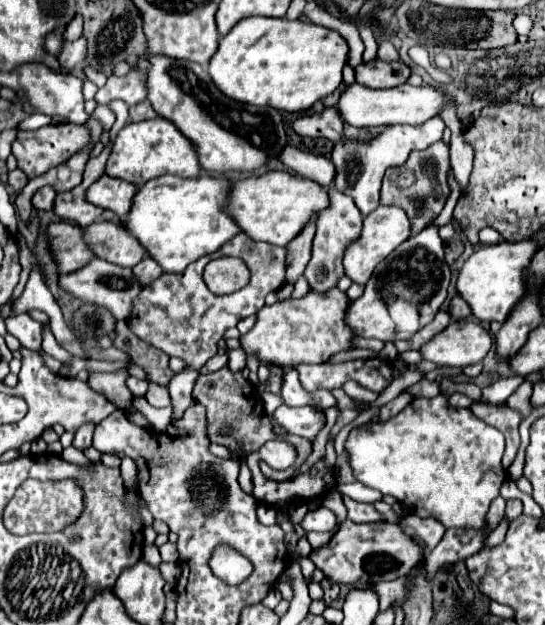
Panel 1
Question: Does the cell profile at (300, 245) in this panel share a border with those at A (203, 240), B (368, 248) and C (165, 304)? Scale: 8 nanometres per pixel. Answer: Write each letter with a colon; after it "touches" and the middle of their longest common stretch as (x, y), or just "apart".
A: apart
B: apart
C: touches (285, 265)

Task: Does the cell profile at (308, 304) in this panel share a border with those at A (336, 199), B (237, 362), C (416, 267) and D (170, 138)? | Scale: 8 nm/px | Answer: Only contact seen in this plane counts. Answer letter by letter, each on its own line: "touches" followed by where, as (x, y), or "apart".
A: touches (322, 291)
B: touches (244, 351)
C: touches (344, 321)
D: apart

